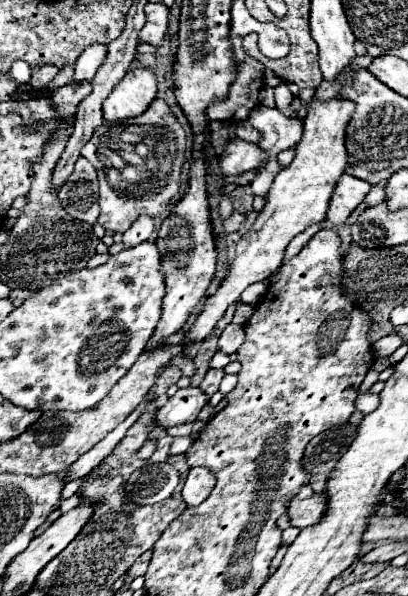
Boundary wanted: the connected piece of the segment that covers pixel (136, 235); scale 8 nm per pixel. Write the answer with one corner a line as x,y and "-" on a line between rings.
146,215
144,217
138,217
134,221
134,225
122,235
122,243
126,247
136,247
138,243
148,241
150,235
152,235
152,231
154,231
154,219
146,217

